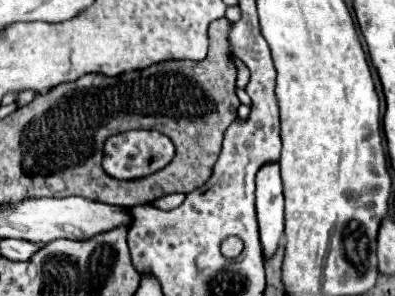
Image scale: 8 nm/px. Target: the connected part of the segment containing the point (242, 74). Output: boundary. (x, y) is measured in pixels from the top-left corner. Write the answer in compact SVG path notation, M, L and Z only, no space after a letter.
M234 58L233 61L233 64L237 66L237 86L245 88L245 84L249 82L249 68L238 58Z

